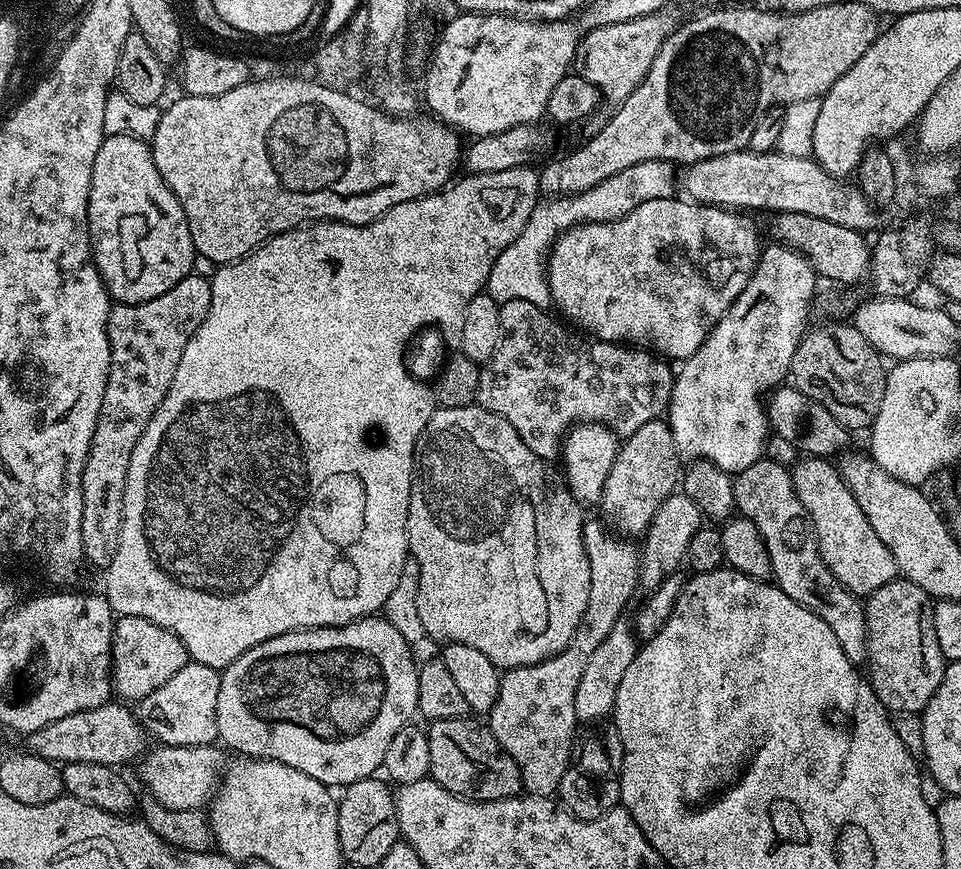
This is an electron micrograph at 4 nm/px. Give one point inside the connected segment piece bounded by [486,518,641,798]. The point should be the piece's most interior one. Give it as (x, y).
(534, 720)

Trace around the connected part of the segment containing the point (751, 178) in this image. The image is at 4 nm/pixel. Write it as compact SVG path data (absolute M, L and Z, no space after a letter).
M741 150L722 154L714 158L699 160L687 165L678 180L679 187L687 199L698 204L714 204L729 210L748 210L753 208L756 212L793 212L794 214L810 214L814 218L822 218L826 222L838 222L838 226L854 228L858 232L871 233L876 224L877 209L862 194L860 185L849 182L847 179L826 174L820 164L811 156L795 156L782 154L778 150L770 152L753 152Z

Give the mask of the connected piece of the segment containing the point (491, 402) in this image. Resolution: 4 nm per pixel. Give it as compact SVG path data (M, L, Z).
M515 300L500 305L500 341L491 360L481 367L476 395L476 404L506 418L534 454L543 460L555 461L555 456L557 459L561 455L568 429L575 428L577 424L601 424L623 438L646 426L646 422L661 419L667 413L674 379L673 365L667 359L649 352L647 348L597 342L592 338L579 340L575 331L567 332L555 315L548 314L545 309L534 306L534 302Z

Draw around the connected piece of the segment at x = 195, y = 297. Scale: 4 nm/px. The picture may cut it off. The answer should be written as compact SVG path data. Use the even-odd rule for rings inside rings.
M189 274L178 286L166 290L166 294L158 294L158 298L141 304L113 303L108 315L110 370L94 438L82 470L82 550L84 560L99 570L106 570L114 562L114 554L118 554L130 454L134 454L142 430L154 418L154 410L166 398L174 370L182 362L186 342L194 338L194 330L208 317L212 281L207 275L196 275Z

